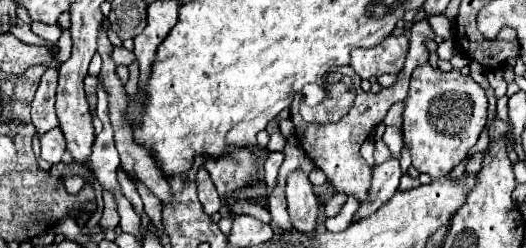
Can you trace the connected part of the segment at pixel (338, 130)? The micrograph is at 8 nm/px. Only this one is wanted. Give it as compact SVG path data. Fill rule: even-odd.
M426 19L414 23L414 27L410 29L410 51L406 55L406 63L404 63L404 69L402 73L398 75L396 83L388 89L382 89L378 95L374 95L372 91L362 91L360 87L360 77L358 73L346 65L342 67L340 71L344 75L350 75L352 81L354 81L354 87L356 87L356 101L354 105L350 107L348 115L342 117L340 121L336 123L306 123L298 111L300 107L300 95L292 101L290 109L292 109L292 121L294 121L294 127L296 127L296 137L300 139L300 145L302 149L306 151L306 155L314 161L314 165L318 169L322 169L328 177L328 183L334 187L336 193L346 193L348 197L354 197L358 199L358 203L364 203L366 201L366 195L368 195L368 189L370 189L370 179L372 179L372 167L362 159L360 155L360 145L364 139L370 137L370 133L374 131L374 127L378 123L382 123L386 111L396 103L396 101L404 101L406 99L406 93L408 93L408 79L412 75L412 71L418 67L418 65L424 65L428 63L428 51L424 47L424 41L430 37L434 39L434 33L428 25Z

